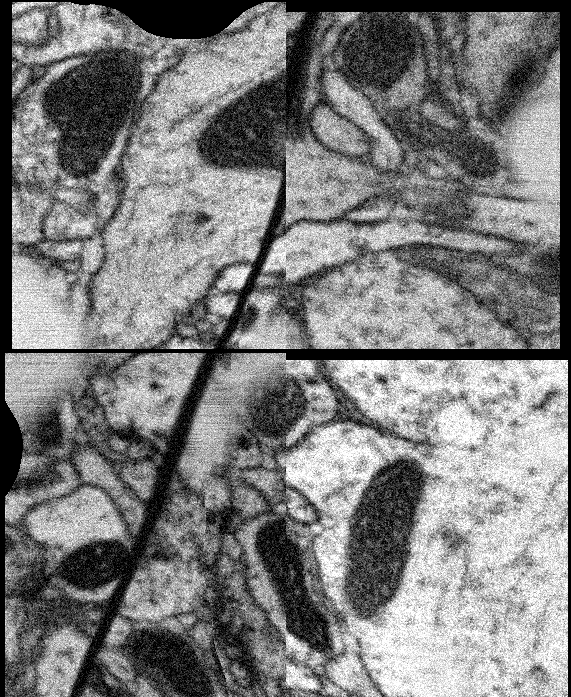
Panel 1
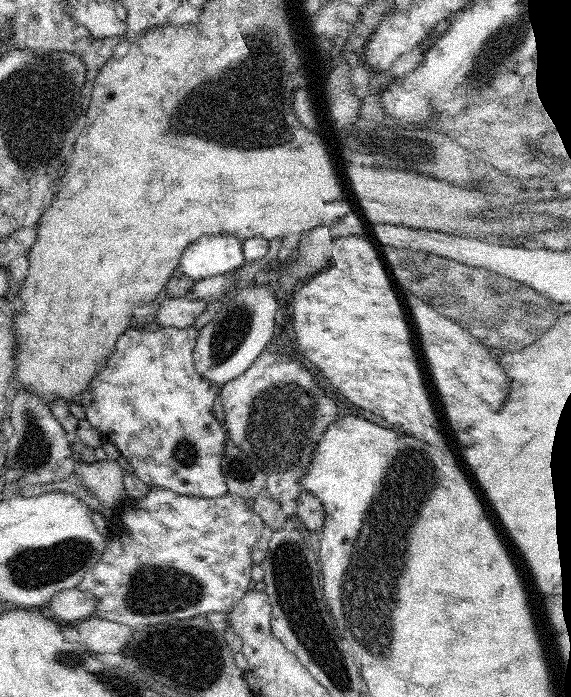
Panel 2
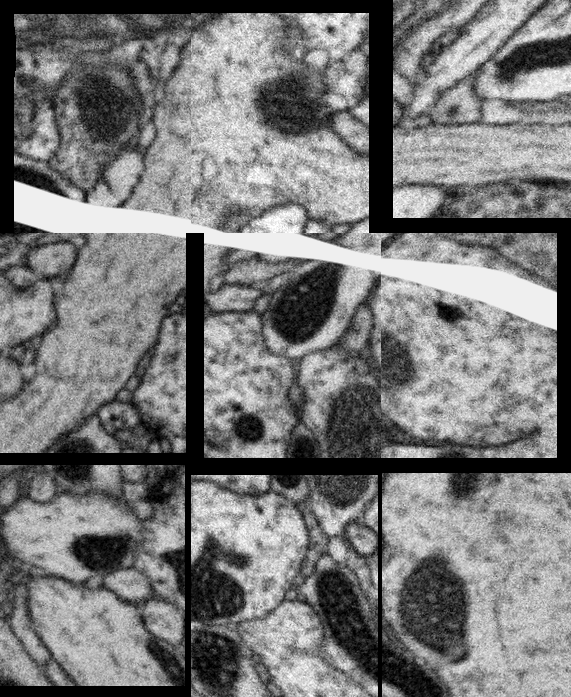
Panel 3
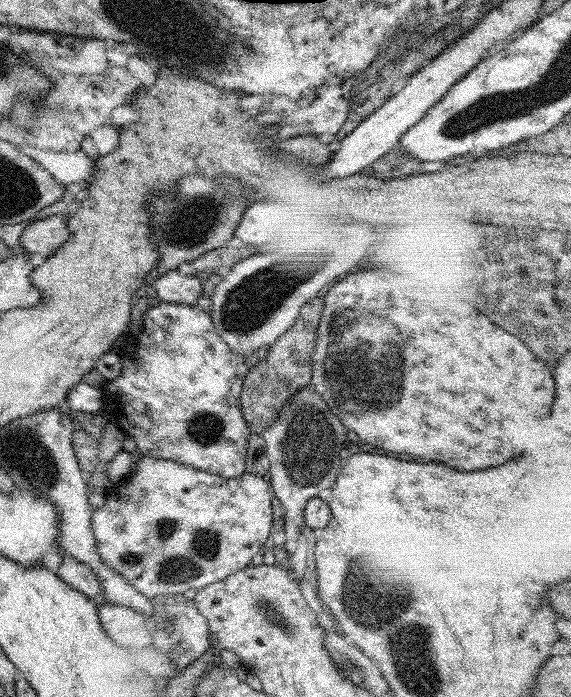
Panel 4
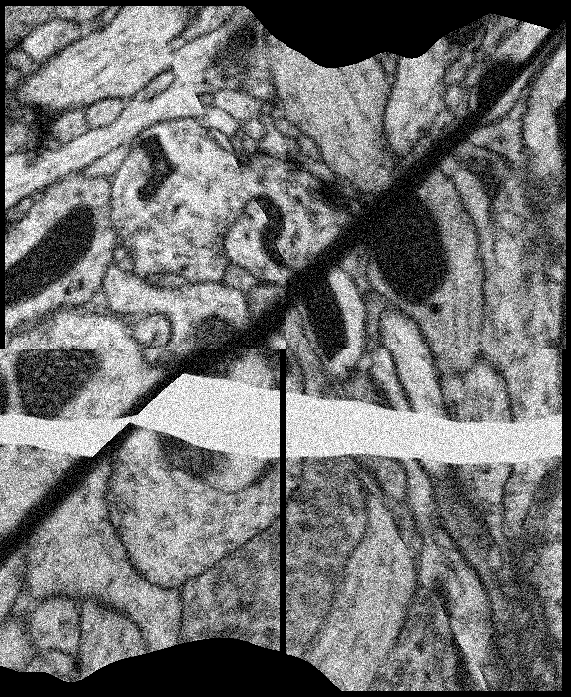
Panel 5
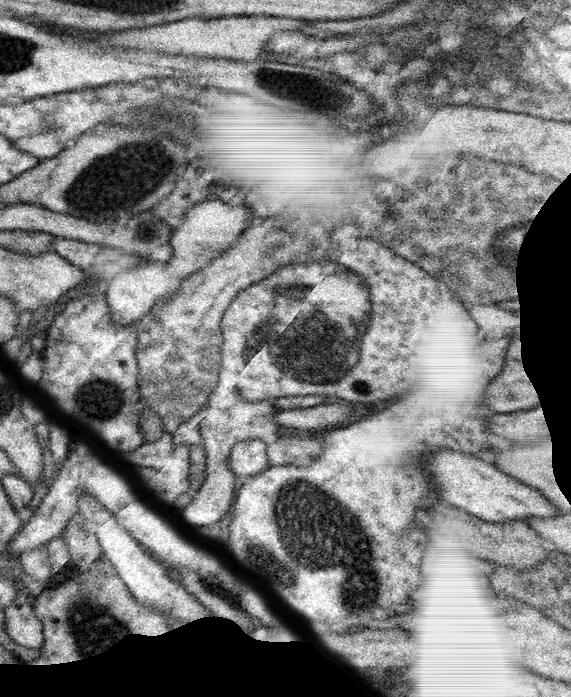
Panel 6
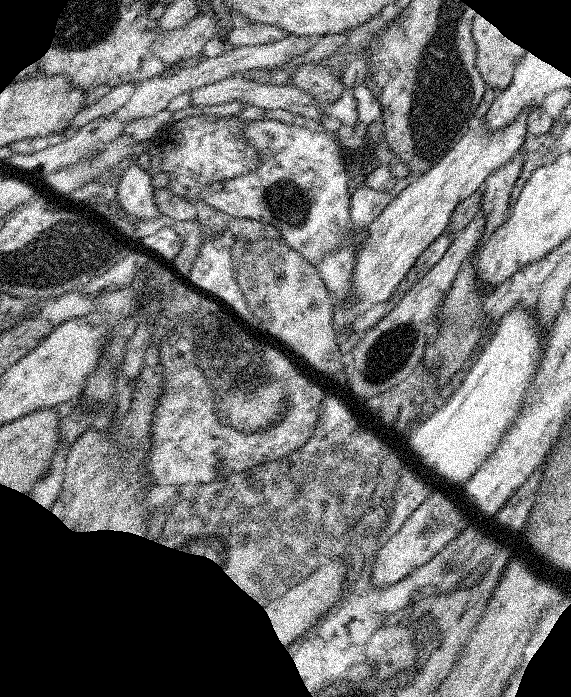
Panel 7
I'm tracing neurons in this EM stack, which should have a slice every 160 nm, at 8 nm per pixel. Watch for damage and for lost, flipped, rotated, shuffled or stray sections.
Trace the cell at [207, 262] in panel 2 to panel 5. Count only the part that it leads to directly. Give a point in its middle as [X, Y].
[417, 376]

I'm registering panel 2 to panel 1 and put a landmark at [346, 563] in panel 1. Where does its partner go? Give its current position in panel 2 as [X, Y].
[351, 571]

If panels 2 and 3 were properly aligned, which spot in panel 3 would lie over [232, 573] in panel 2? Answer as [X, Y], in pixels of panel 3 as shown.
[268, 583]

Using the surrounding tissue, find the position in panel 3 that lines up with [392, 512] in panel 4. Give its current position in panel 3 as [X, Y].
[445, 520]

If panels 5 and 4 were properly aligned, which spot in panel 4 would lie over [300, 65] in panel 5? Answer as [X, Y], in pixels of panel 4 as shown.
[11, 395]

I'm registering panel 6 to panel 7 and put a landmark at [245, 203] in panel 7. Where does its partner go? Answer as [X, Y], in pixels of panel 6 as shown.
[125, 442]

